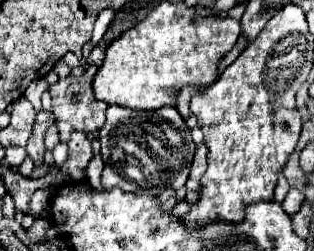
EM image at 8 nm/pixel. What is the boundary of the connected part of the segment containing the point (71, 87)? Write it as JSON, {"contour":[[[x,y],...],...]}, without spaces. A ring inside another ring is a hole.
{"contour":[[[87,66],[81,76],[65,76],[65,78],[59,78],[55,84],[49,86],[49,92],[53,96],[53,114],[55,114],[55,120],[57,120],[61,142],[67,142],[69,134],[73,130],[79,130],[79,132],[87,134],[87,132],[99,130],[105,122],[107,104],[99,102],[93,96],[93,88],[91,88],[95,72],[97,72],[97,66]]]}

